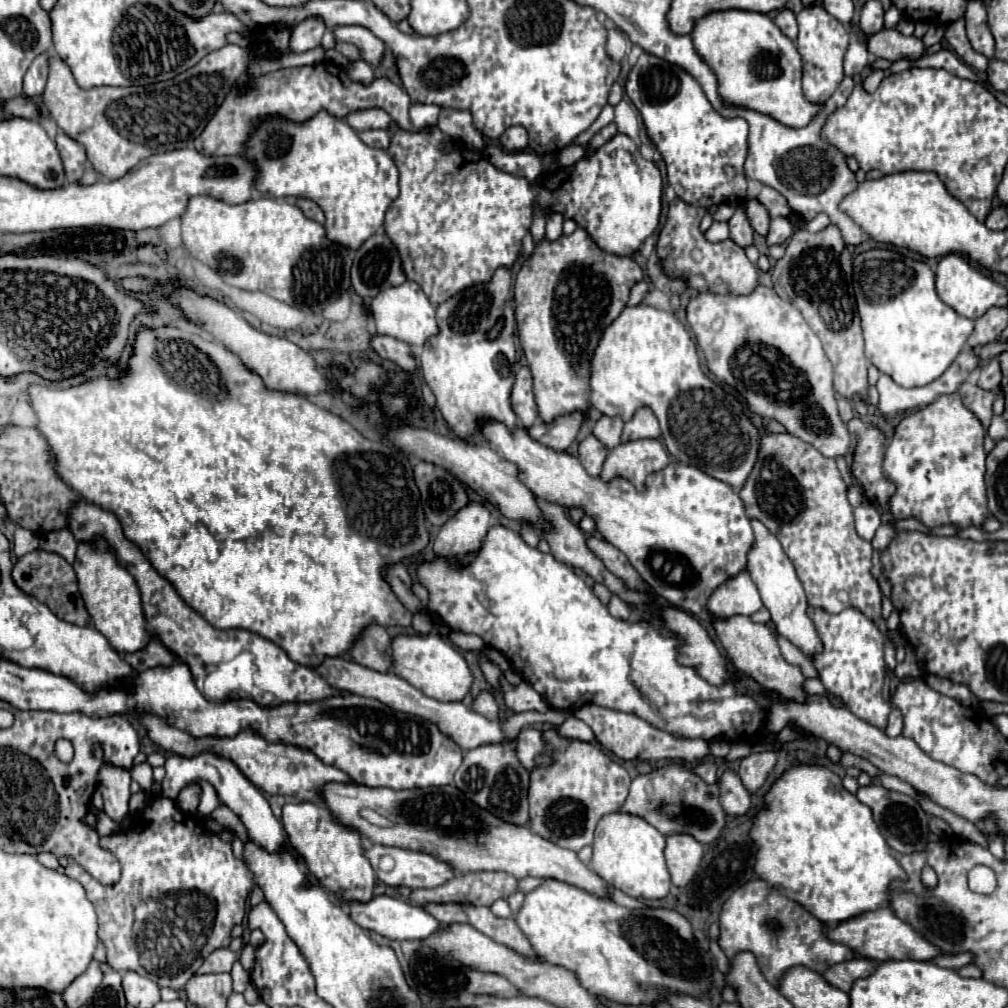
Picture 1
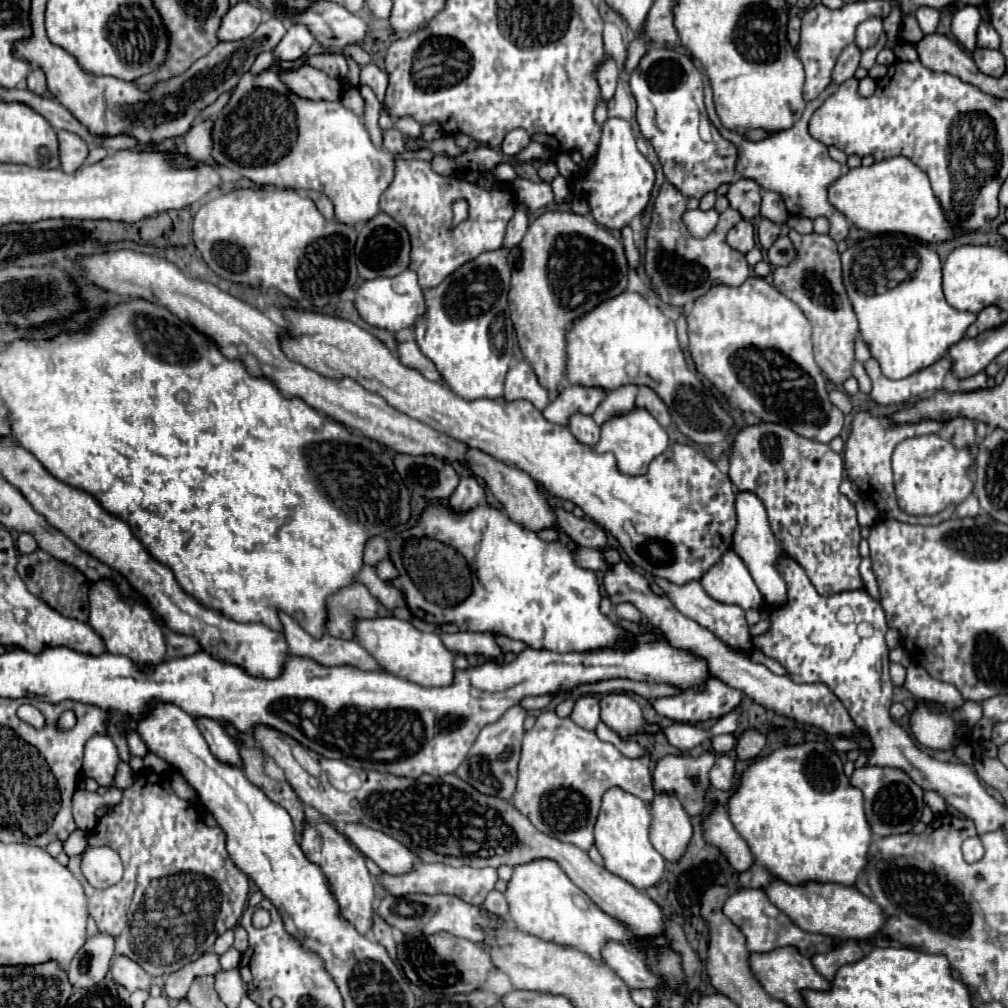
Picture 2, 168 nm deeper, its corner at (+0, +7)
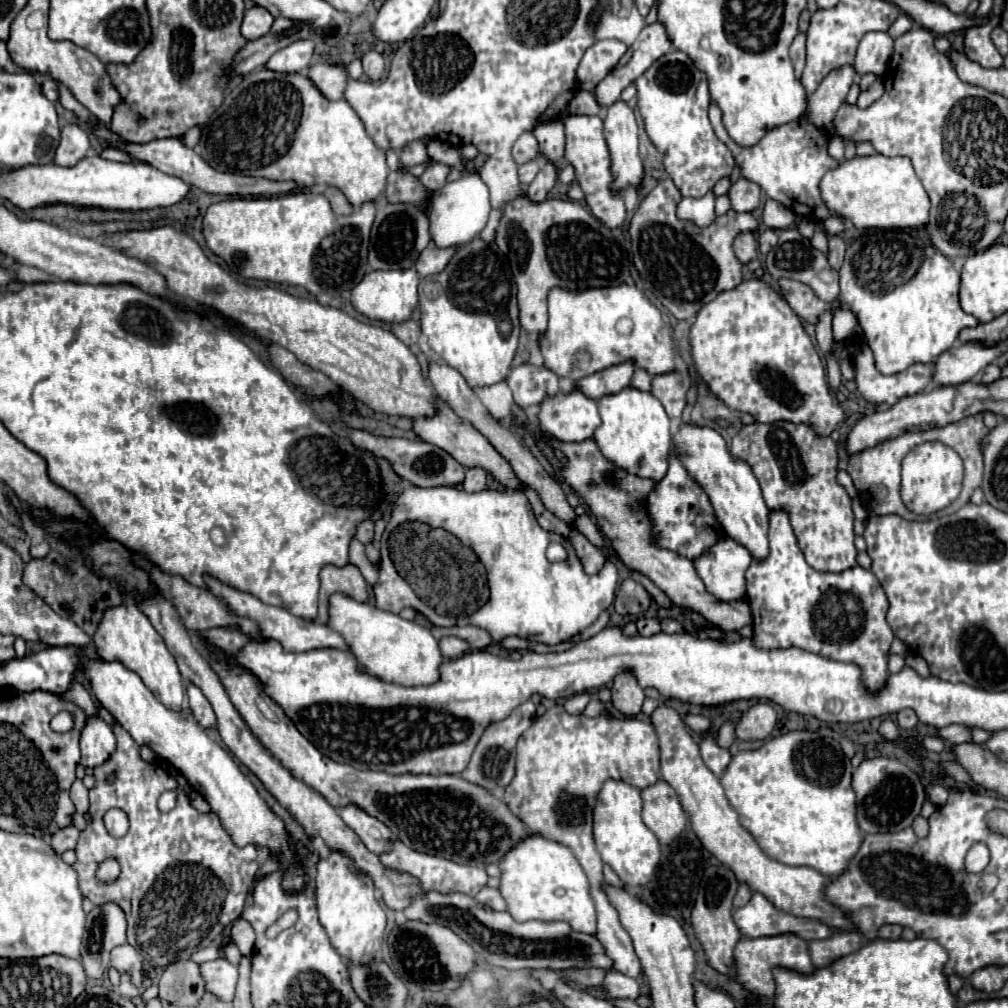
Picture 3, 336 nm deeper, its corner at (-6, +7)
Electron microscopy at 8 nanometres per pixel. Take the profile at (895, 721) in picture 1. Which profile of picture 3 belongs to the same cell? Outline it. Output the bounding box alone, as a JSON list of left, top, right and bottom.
[898,710,918,730]

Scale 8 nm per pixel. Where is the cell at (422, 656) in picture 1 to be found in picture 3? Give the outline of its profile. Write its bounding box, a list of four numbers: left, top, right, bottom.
[328,594,442,686]

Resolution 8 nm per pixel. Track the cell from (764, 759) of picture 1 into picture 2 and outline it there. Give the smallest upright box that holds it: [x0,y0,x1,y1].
[736,730,766,760]

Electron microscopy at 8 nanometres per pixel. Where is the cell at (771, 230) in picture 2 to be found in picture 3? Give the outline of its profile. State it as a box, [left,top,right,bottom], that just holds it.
[758,228,778,254]

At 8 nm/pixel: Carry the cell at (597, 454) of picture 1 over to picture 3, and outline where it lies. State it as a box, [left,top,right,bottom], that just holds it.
[540,388,600,442]

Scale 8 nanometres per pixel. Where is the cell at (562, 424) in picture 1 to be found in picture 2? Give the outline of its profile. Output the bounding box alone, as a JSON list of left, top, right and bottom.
[542,386,606,426]

